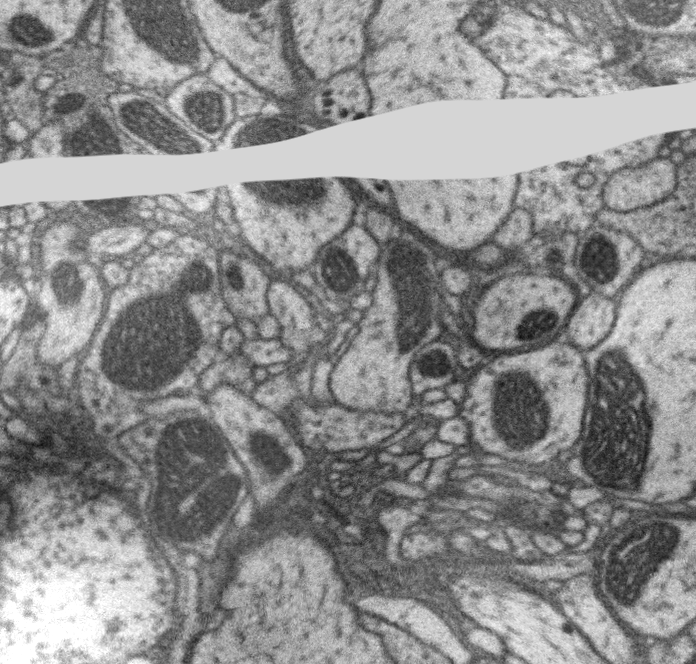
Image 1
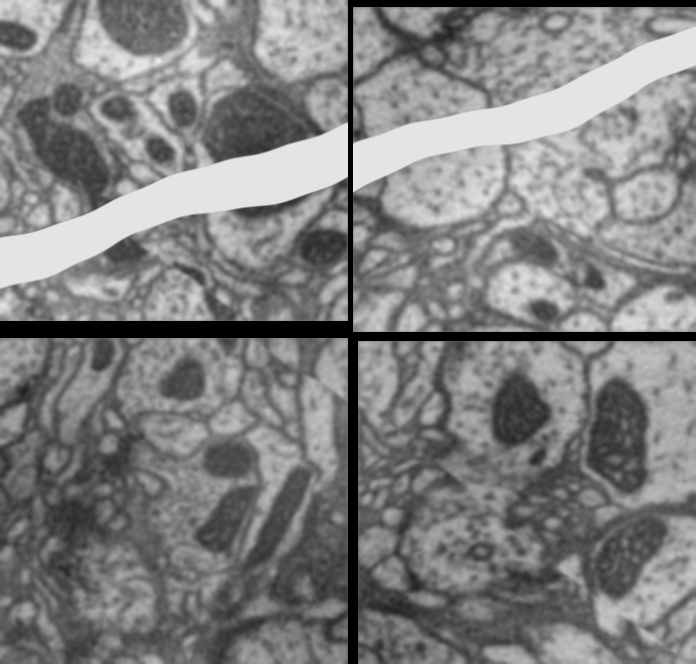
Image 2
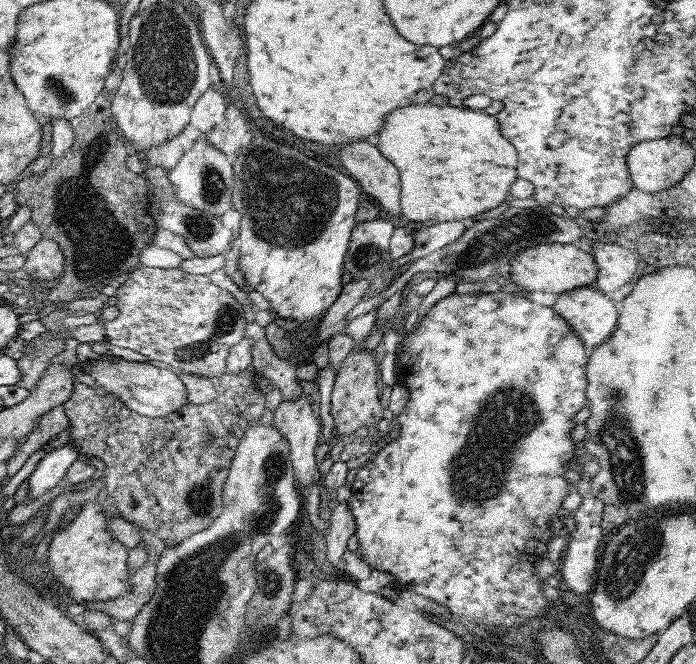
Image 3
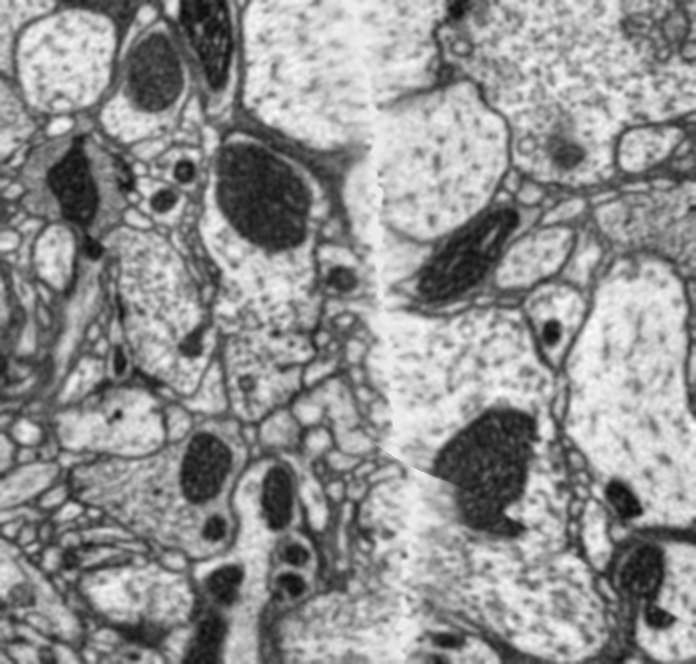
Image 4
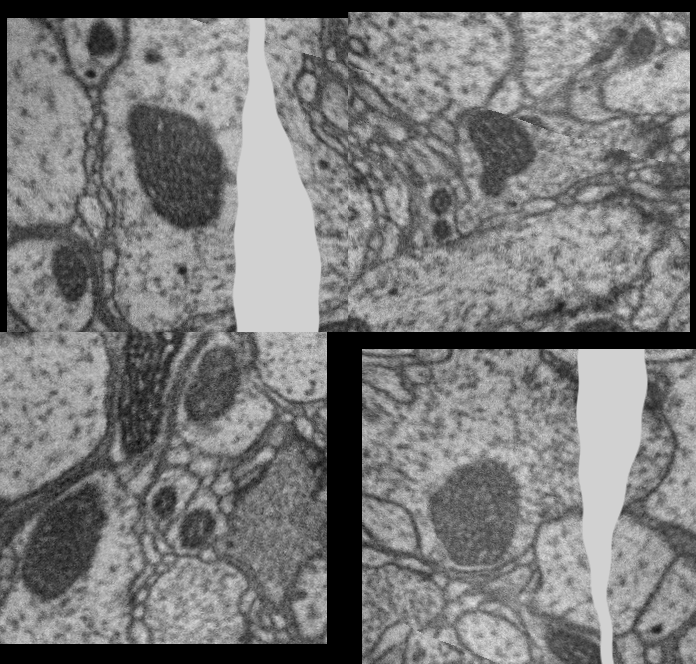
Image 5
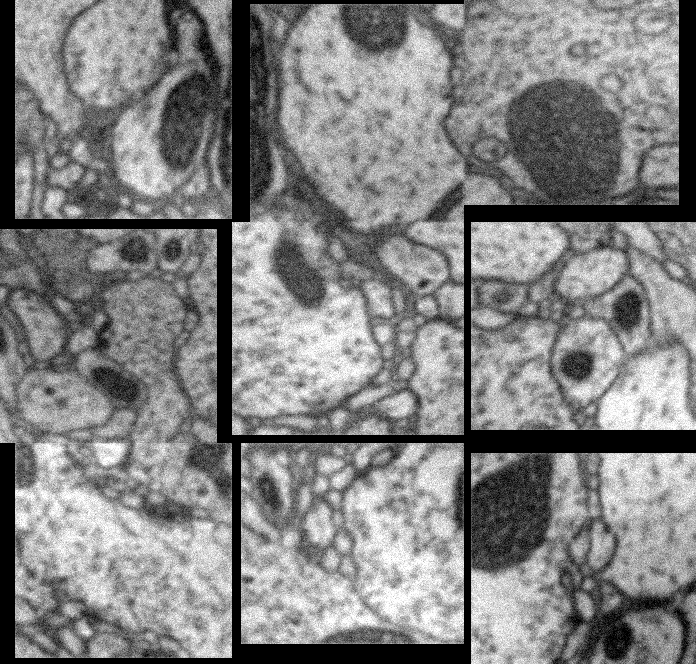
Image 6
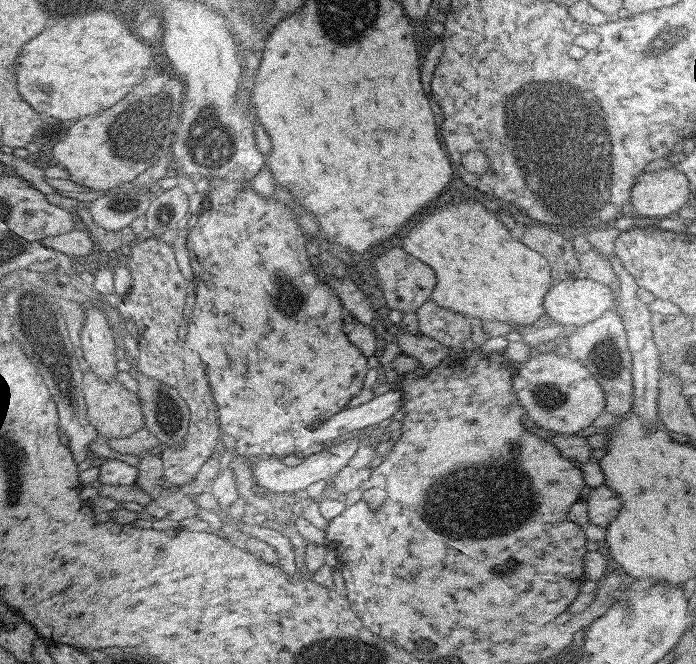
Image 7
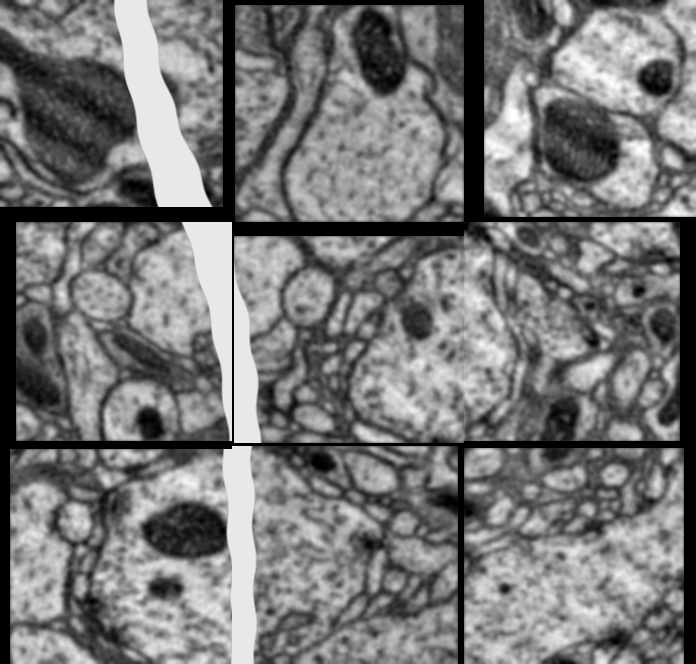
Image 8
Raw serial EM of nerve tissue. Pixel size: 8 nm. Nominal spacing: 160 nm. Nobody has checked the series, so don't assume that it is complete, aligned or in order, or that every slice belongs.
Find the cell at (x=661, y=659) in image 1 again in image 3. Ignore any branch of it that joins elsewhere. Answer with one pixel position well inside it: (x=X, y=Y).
(x=622, y=652)

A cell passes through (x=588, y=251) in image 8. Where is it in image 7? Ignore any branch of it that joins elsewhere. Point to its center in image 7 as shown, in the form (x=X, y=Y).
(x=76, y=243)

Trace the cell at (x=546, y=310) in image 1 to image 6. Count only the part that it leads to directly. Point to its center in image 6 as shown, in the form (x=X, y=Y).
(x=590, y=273)

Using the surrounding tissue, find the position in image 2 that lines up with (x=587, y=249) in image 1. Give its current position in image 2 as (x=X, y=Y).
(x=578, y=244)

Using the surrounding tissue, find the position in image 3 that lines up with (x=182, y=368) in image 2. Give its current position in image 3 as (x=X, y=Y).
(x=174, y=332)

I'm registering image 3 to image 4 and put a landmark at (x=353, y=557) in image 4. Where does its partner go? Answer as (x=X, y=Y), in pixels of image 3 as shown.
(x=331, y=547)

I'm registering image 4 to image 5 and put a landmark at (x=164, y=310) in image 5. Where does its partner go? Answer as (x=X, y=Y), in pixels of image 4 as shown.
(x=531, y=639)

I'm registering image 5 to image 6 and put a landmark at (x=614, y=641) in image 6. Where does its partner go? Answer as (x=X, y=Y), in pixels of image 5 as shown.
(x=73, y=293)

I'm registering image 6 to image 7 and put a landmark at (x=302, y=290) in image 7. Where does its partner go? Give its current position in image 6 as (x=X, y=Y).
(x=327, y=301)

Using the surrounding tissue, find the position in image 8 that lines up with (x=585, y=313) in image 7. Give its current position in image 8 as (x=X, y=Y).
(x=104, y=307)

